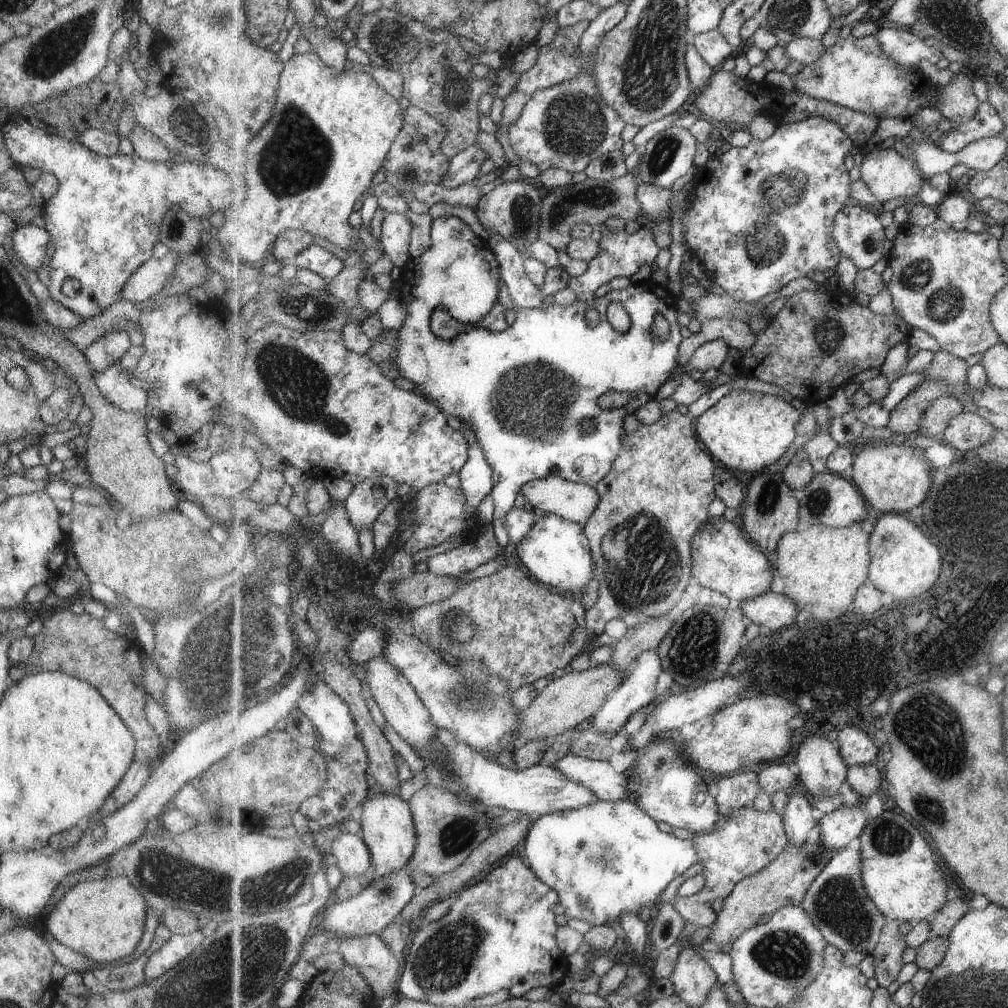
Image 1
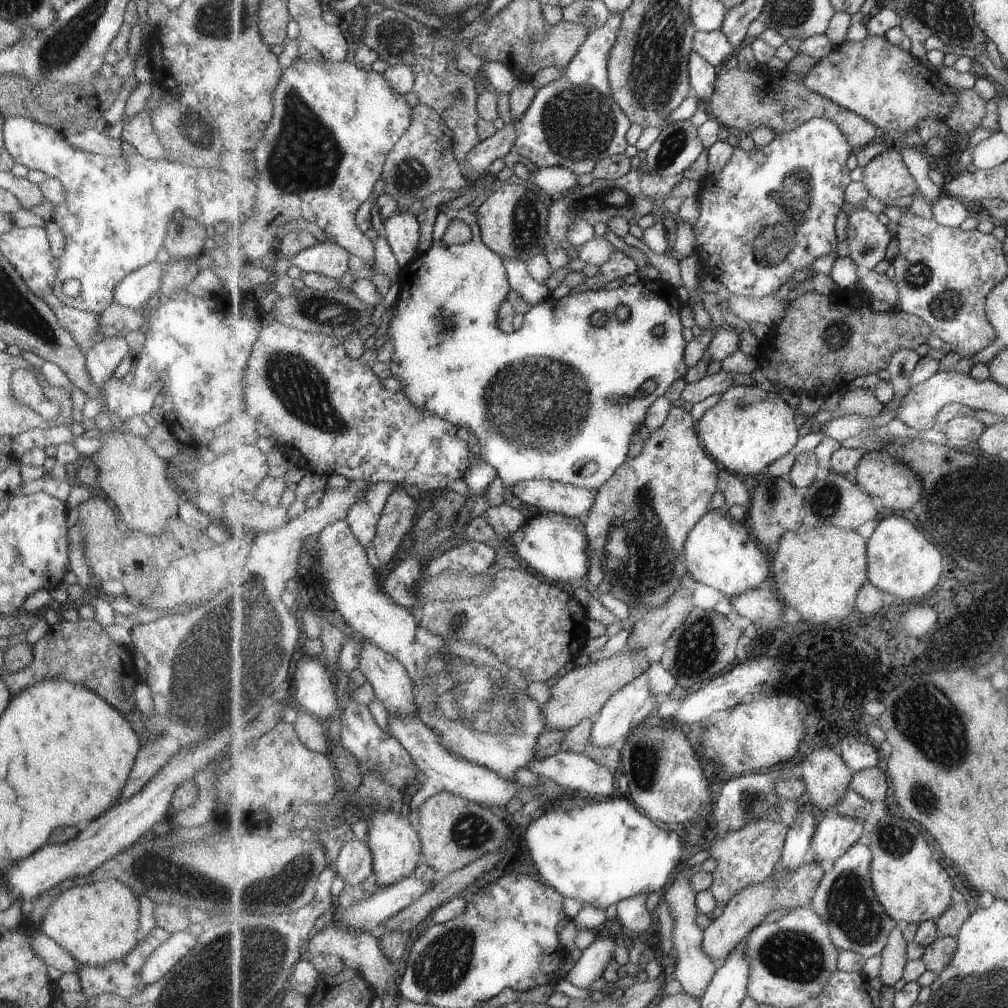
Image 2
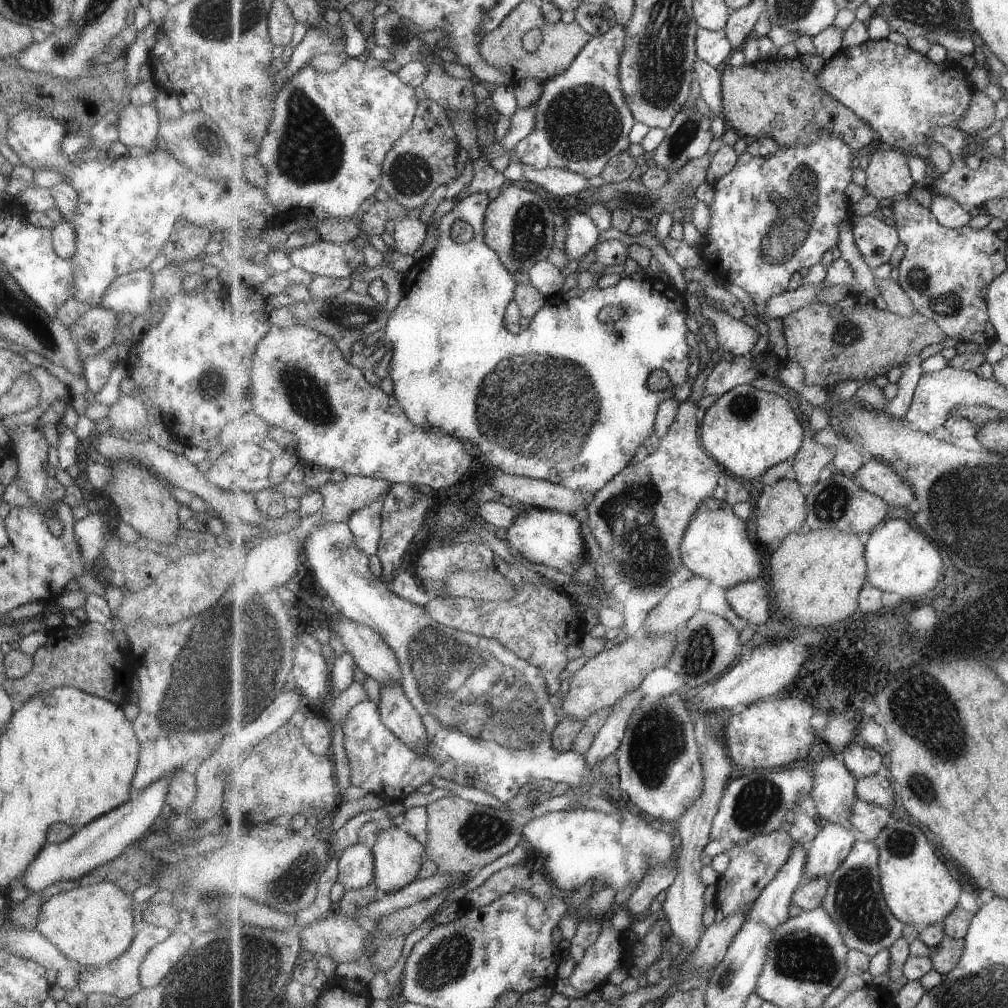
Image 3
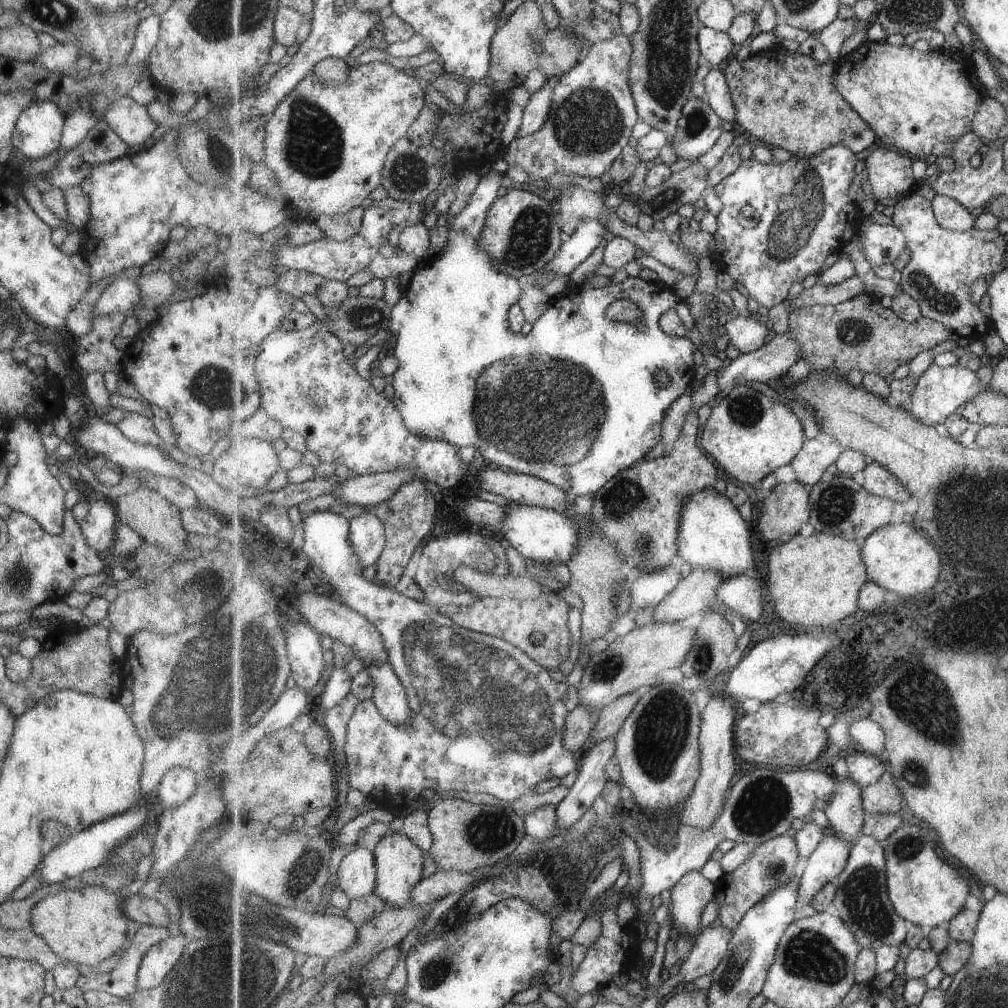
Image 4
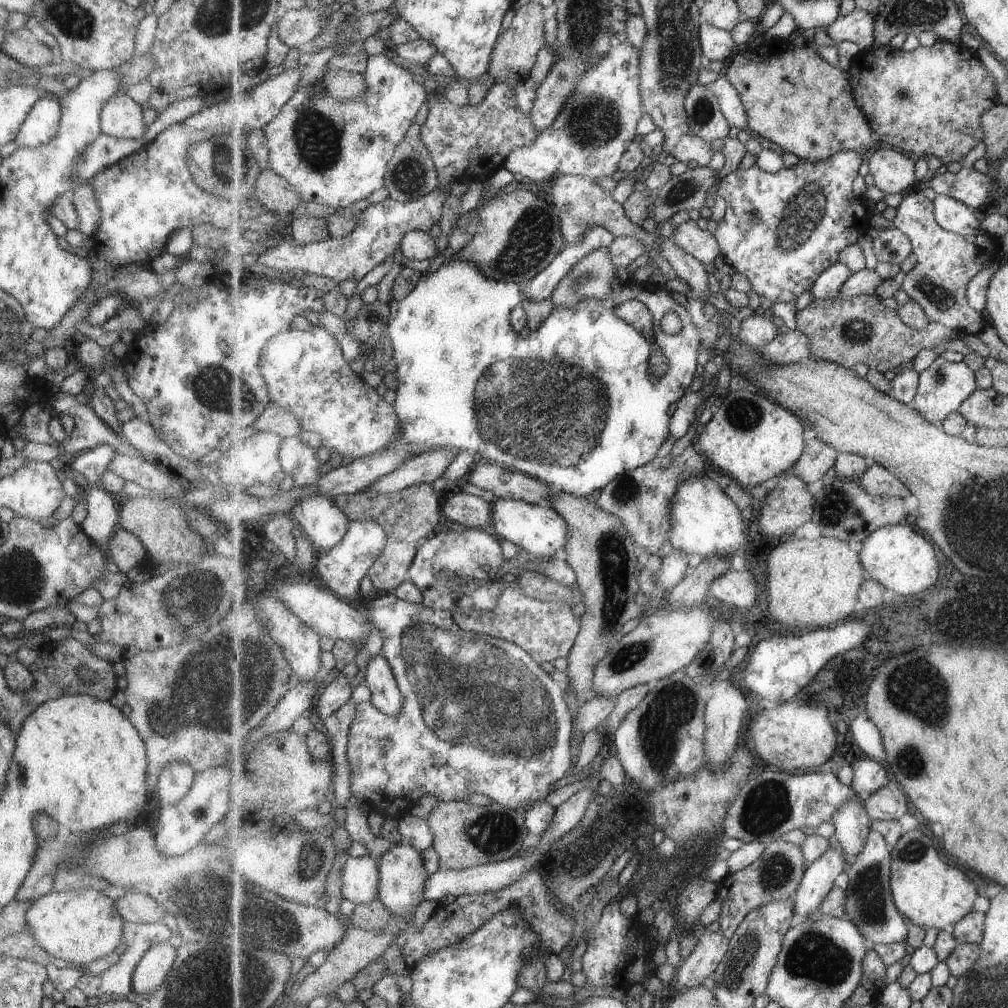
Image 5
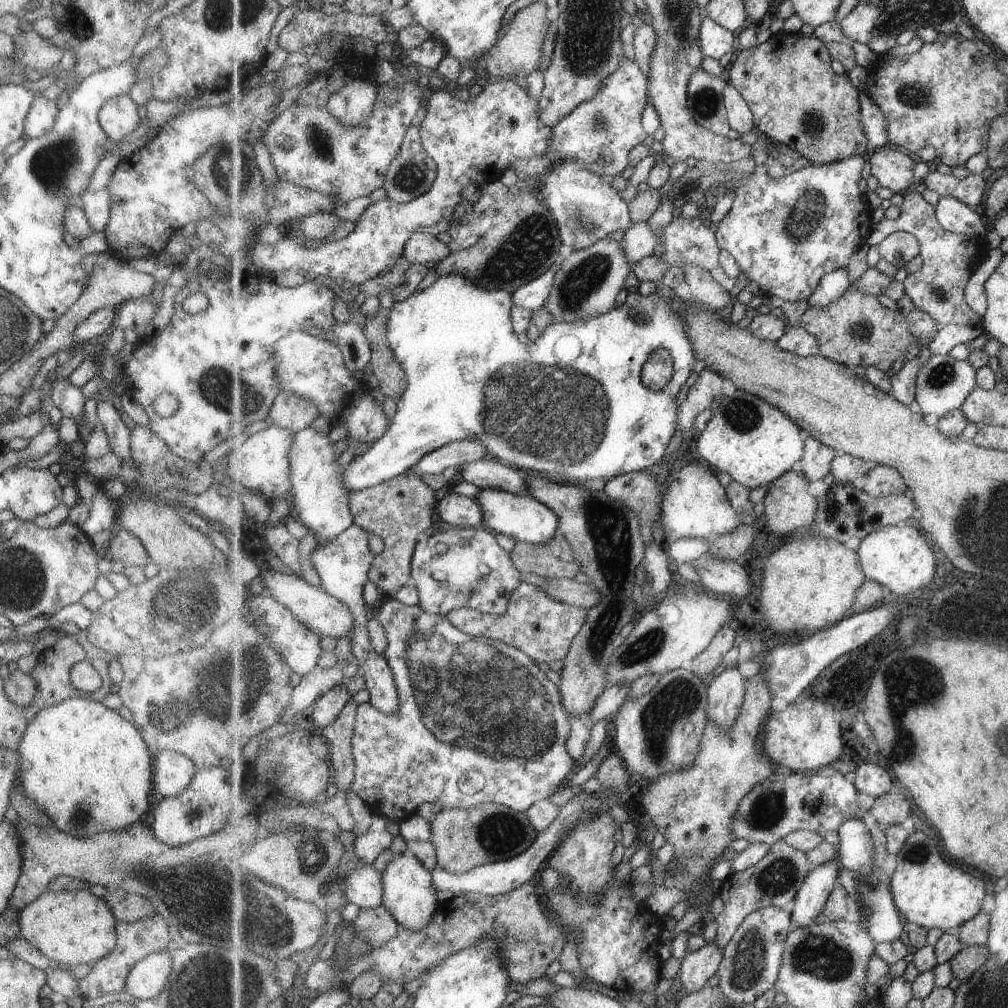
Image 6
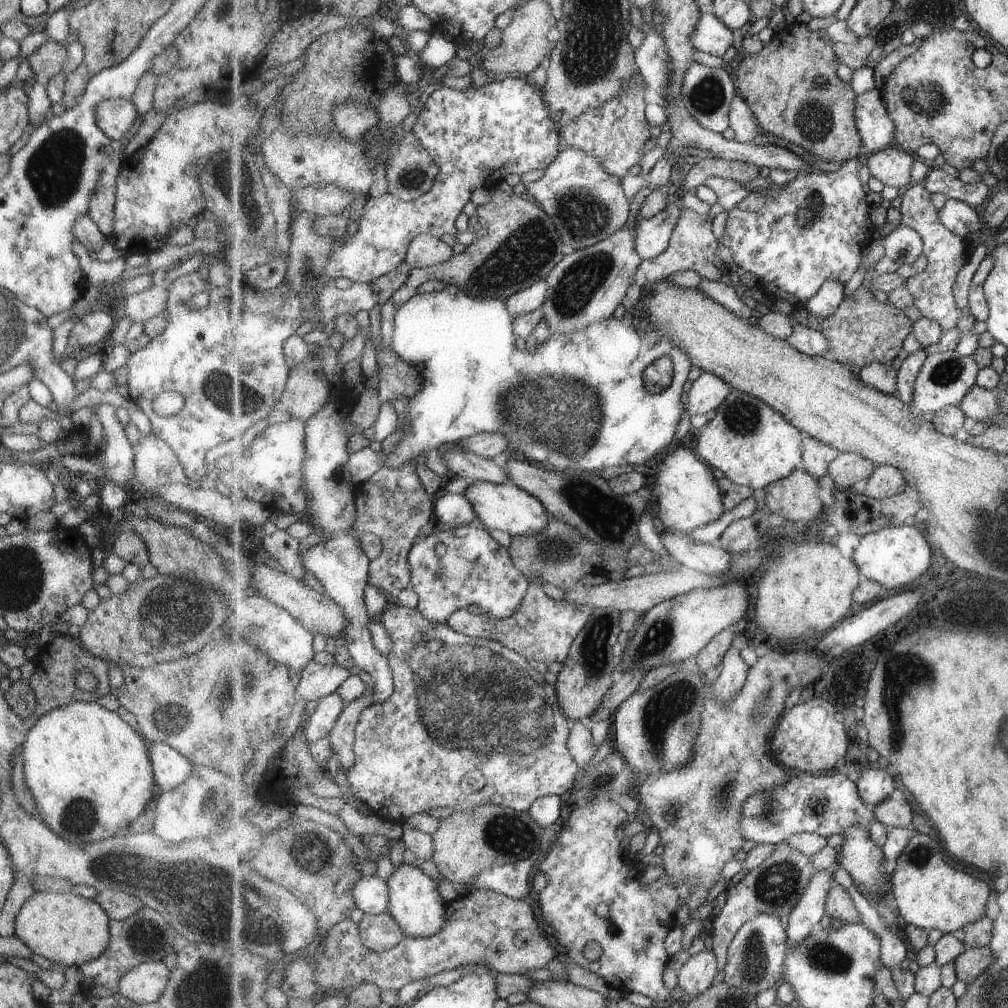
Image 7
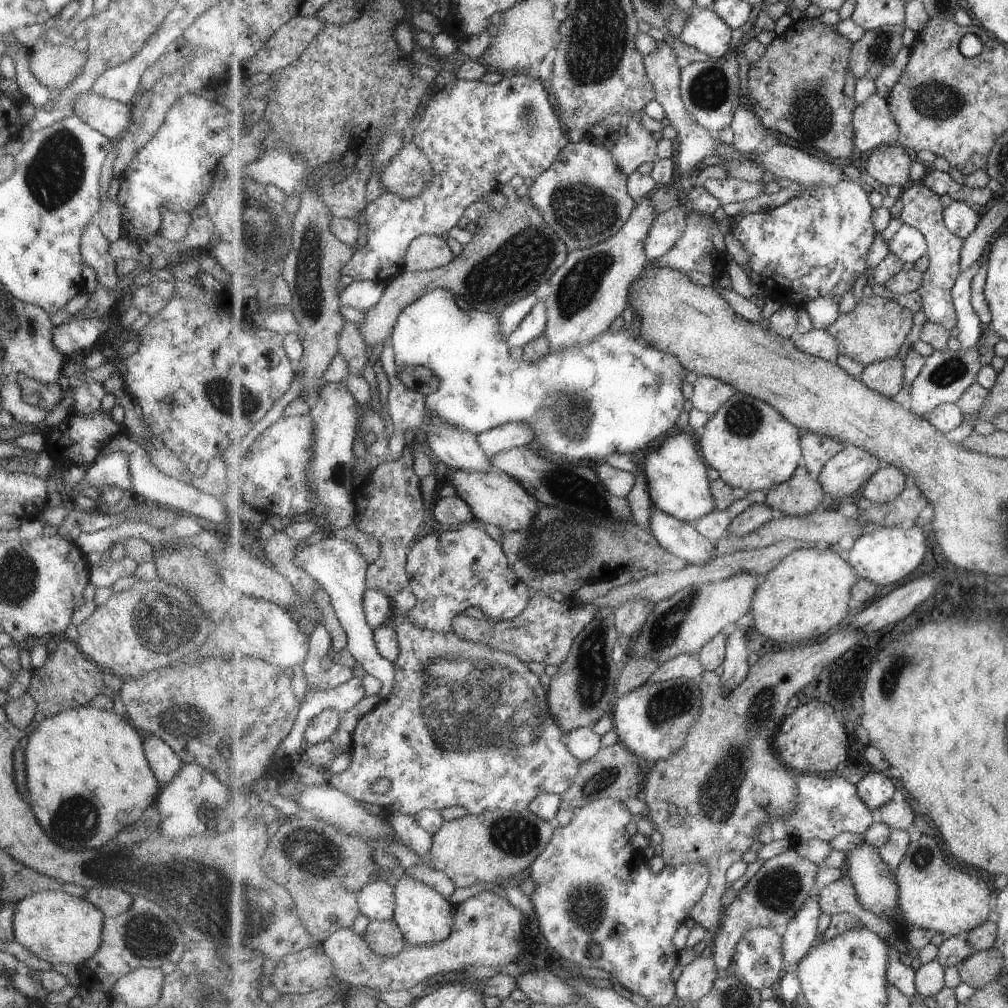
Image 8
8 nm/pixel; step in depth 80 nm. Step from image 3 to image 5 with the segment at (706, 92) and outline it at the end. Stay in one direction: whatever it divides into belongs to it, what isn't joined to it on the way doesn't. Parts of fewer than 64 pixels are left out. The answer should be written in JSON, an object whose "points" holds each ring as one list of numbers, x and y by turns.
{"points":[[727,76,719,77,711,86,717,93,721,110,730,122,730,126,737,127,739,130,749,130,748,112,745,103,741,94,730,83]]}

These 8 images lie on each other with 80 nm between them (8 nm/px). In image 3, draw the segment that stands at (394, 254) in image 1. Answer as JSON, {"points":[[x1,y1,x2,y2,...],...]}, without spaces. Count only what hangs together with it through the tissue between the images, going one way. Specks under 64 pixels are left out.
{"points":[[412,215,402,221,395,221,393,238,396,251,412,255,430,238,429,226,424,223,421,215]]}

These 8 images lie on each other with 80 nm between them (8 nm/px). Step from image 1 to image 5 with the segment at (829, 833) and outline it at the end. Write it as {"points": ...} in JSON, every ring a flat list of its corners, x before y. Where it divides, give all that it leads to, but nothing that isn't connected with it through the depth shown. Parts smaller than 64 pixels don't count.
{"points":[[828,848,823,856,809,864,793,898,797,920,820,910,821,904,833,890,835,880,847,872,847,864,844,852,839,848]]}

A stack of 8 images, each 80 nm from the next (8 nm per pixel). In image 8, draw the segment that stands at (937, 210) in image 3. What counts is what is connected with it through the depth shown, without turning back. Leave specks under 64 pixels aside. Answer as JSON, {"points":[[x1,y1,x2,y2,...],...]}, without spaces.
{"points":[[953,201,944,211,944,224,963,241,977,229,981,218,974,206,958,201]]}

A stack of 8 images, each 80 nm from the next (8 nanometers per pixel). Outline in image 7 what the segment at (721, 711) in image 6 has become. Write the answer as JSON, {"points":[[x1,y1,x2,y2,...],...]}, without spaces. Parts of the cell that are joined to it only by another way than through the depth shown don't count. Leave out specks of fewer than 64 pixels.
{"points":[[732,646,724,656,722,671,716,680,713,693,724,703,733,700,745,686,750,666,743,660,741,650]]}

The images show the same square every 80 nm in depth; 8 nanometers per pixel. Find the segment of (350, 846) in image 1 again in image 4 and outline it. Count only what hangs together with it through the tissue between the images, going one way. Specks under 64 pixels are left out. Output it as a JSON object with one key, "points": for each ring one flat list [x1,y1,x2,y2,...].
{"points":[[360,846,347,854,338,870,335,884,352,900,368,897,374,892,377,882,377,868,373,851]]}

